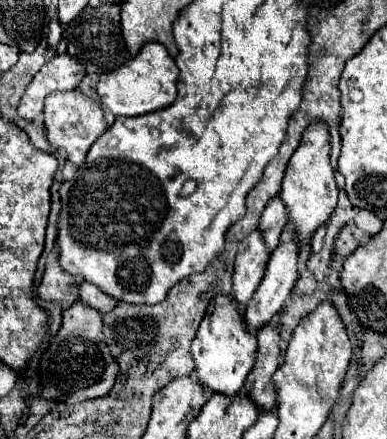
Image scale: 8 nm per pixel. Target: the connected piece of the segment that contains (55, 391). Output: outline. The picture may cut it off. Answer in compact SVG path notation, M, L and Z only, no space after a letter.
M77 301L63 311L63 325L59 333L51 339L41 361L43 397L75 405L87 399L109 395L119 373L119 365L105 345L101 327L103 321L99 311L95 311L93 307L85 307L83 301Z

